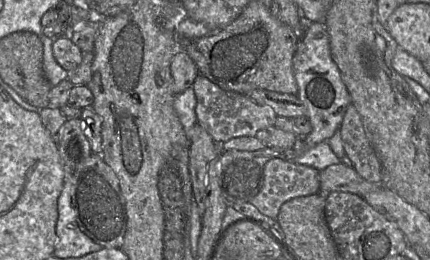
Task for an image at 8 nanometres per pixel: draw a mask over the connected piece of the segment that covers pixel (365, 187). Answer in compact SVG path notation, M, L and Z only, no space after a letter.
M342 163L333 164L319 172L319 193L334 191L349 192L364 197L381 184L374 184L362 178L351 166Z

